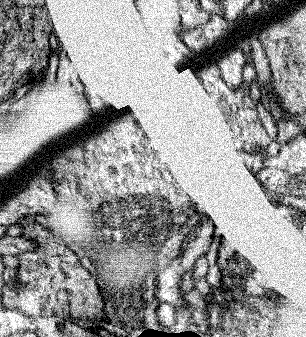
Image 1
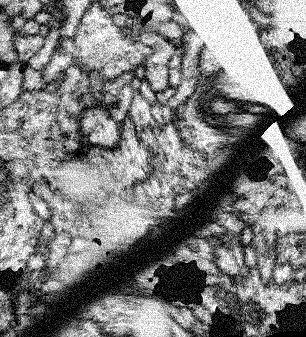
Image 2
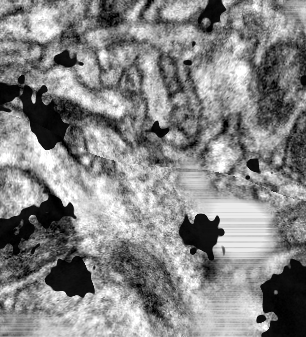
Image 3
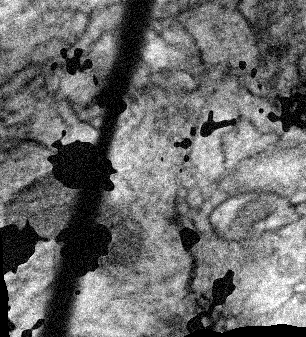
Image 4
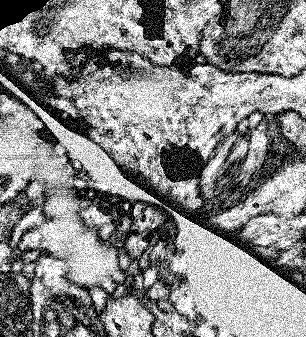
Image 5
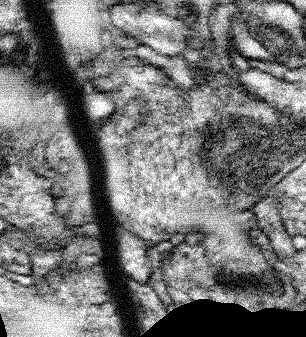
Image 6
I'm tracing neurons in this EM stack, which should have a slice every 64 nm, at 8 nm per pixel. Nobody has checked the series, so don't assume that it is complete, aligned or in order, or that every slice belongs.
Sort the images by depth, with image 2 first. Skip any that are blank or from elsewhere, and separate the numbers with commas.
2, 6, 1, 4, 3, 5

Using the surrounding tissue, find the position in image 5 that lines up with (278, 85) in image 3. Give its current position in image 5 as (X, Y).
(69, 331)

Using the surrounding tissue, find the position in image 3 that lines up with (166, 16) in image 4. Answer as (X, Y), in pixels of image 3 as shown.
(185, 76)

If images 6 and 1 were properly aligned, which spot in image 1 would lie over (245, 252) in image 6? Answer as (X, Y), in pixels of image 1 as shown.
(10, 209)

